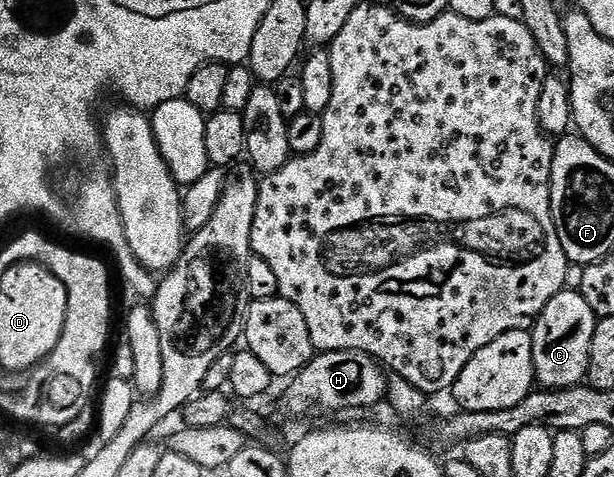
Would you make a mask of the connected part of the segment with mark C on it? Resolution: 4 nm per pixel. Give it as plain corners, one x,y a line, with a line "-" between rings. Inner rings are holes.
563,290
559,294
555,294
555,298
551,298
551,302
547,302
547,306
543,306
543,310
538,314
537,319
531,329
533,334
533,374
536,383
545,390
556,390
558,388
575,388
578,387
589,375
589,355
591,354
591,338
595,334
595,326
598,317
591,310
591,306
587,306
587,298
581,296
577,290

